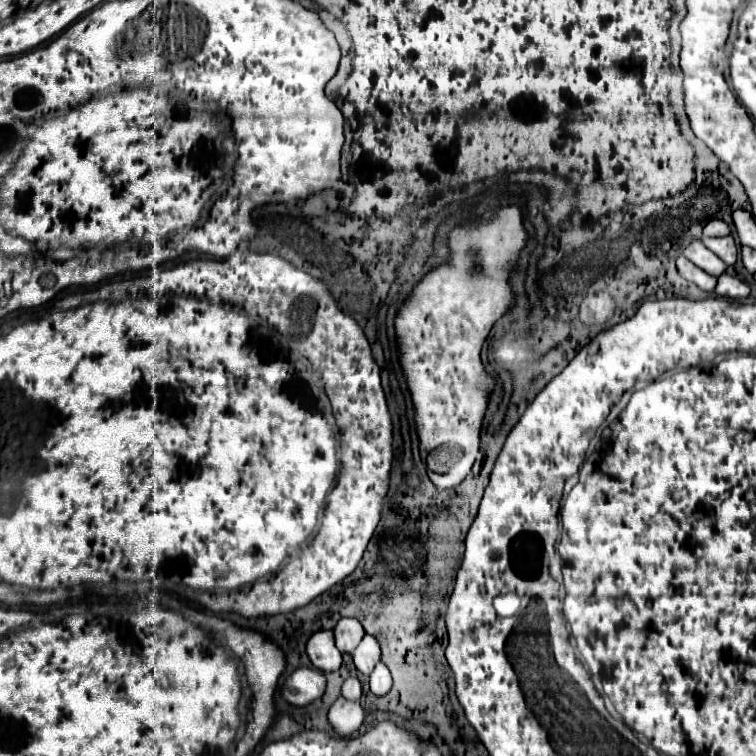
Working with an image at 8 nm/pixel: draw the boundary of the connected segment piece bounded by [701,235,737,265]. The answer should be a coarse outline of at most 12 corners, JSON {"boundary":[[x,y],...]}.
{"boundary":[[731,235],[719,239],[703,237],[707,245],[725,265],[737,259]]}

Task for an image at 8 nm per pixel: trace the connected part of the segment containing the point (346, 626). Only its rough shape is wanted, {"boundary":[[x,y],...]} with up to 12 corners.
{"boundary":[[339,619],[337,649],[351,653],[365,635],[359,619]]}

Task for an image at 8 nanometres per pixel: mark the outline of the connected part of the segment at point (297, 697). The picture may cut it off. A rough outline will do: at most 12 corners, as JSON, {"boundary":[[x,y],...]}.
{"boundary":[[297,667],[281,697],[305,707],[325,691],[317,669]]}

